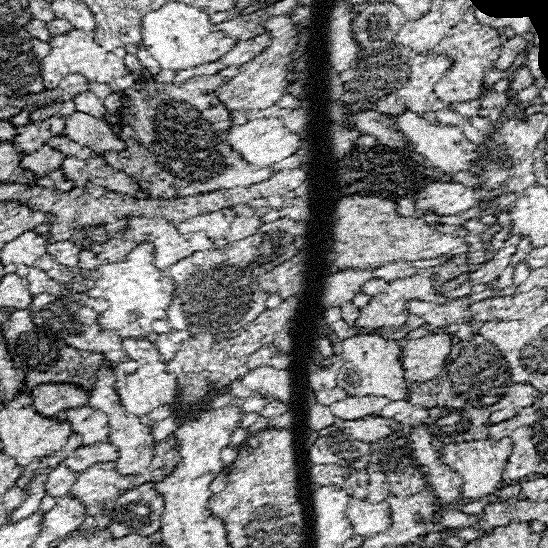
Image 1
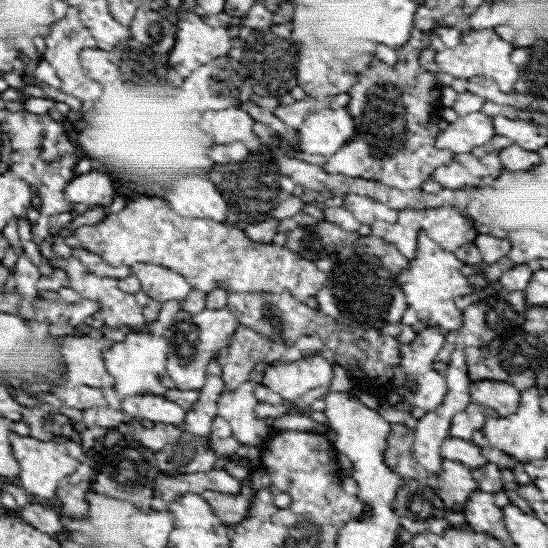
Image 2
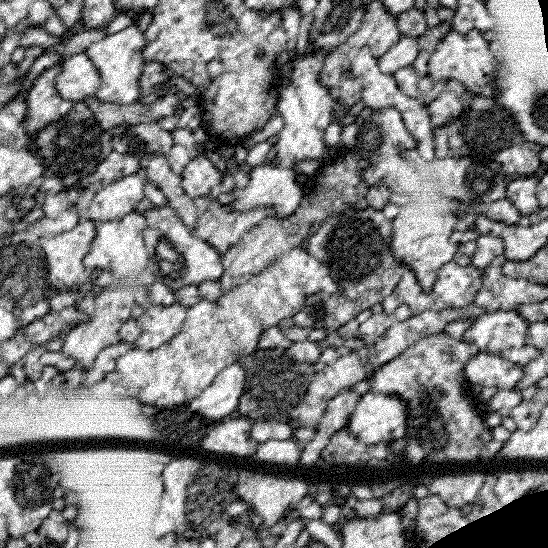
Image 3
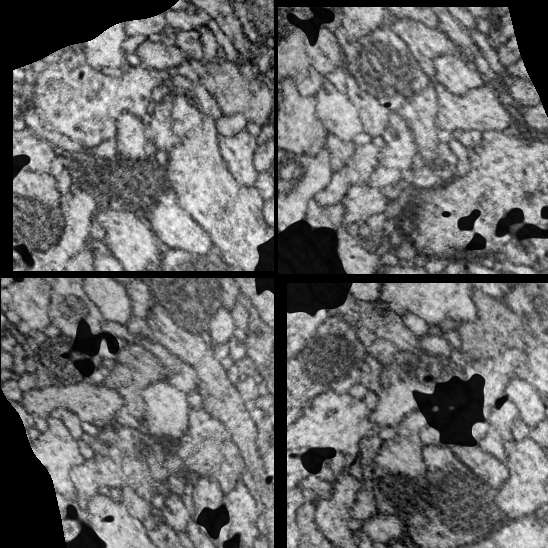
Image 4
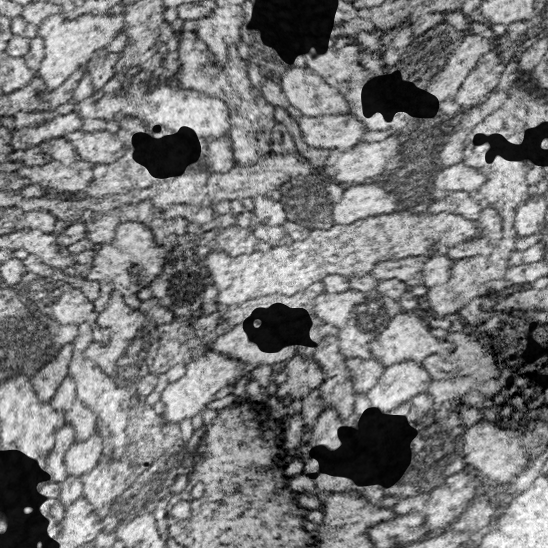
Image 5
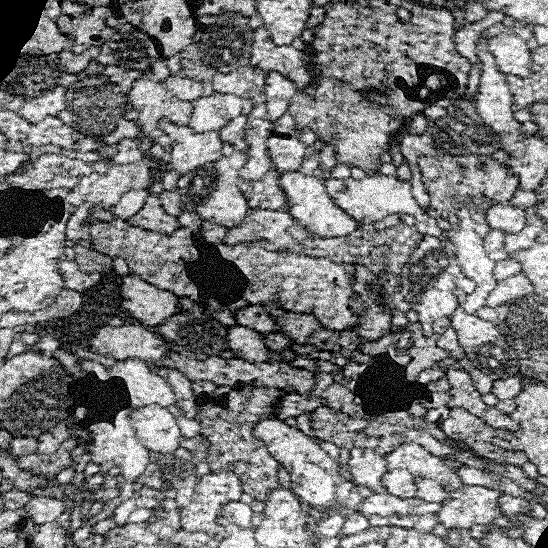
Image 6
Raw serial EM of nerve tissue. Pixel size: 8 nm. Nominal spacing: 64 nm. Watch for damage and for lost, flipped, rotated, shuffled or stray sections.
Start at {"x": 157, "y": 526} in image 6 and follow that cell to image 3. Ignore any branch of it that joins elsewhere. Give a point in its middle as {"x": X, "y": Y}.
{"x": 365, "y": 507}

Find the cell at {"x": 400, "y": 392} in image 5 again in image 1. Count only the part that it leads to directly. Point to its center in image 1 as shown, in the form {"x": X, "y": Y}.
{"x": 353, "y": 408}

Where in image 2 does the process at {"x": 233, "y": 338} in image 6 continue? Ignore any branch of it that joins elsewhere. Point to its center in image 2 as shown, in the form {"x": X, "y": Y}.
{"x": 290, "y": 208}

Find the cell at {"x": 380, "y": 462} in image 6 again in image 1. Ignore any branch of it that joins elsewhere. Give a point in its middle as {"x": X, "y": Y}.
{"x": 96, "y": 134}

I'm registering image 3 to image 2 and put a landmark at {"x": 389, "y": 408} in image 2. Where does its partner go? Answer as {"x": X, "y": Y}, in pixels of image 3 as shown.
{"x": 342, "y": 119}

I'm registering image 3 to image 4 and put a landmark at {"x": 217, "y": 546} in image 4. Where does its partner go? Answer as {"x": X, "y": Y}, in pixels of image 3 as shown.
{"x": 534, "y": 361}

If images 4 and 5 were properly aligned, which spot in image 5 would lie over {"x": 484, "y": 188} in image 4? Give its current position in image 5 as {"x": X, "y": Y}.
{"x": 247, "y": 496}

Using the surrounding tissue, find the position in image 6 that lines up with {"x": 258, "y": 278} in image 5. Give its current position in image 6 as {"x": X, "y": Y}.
{"x": 294, "y": 276}

